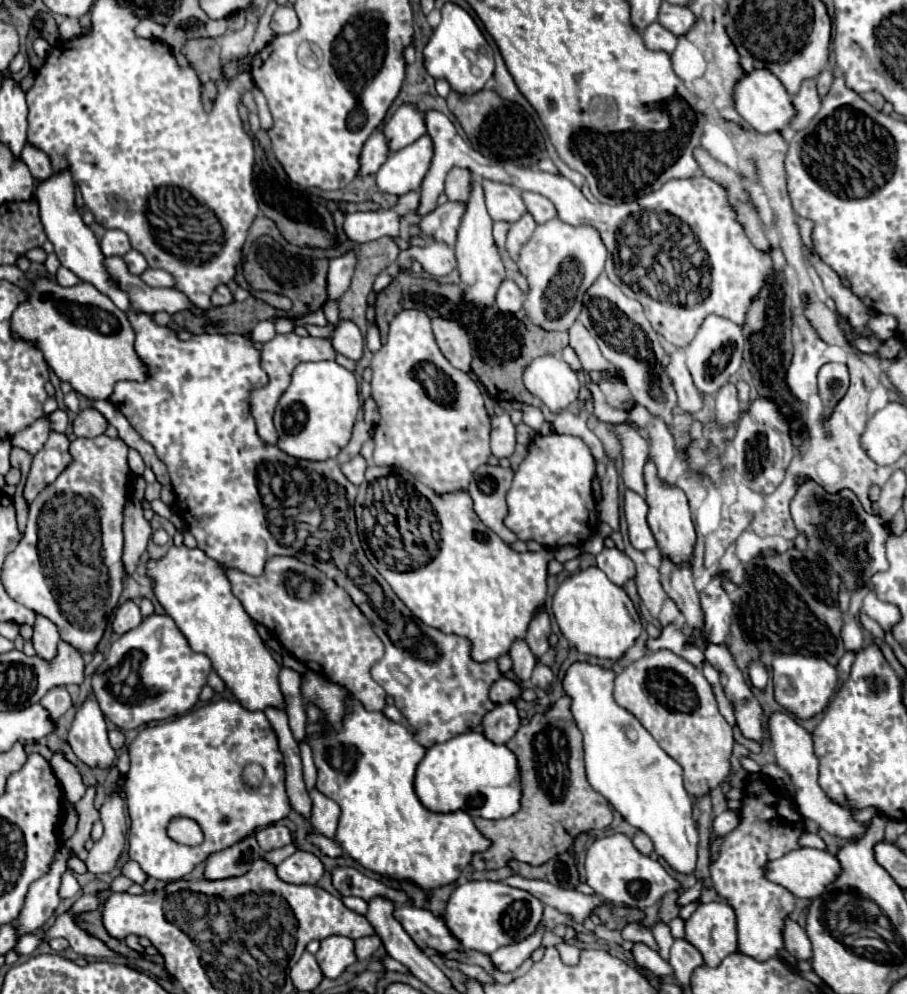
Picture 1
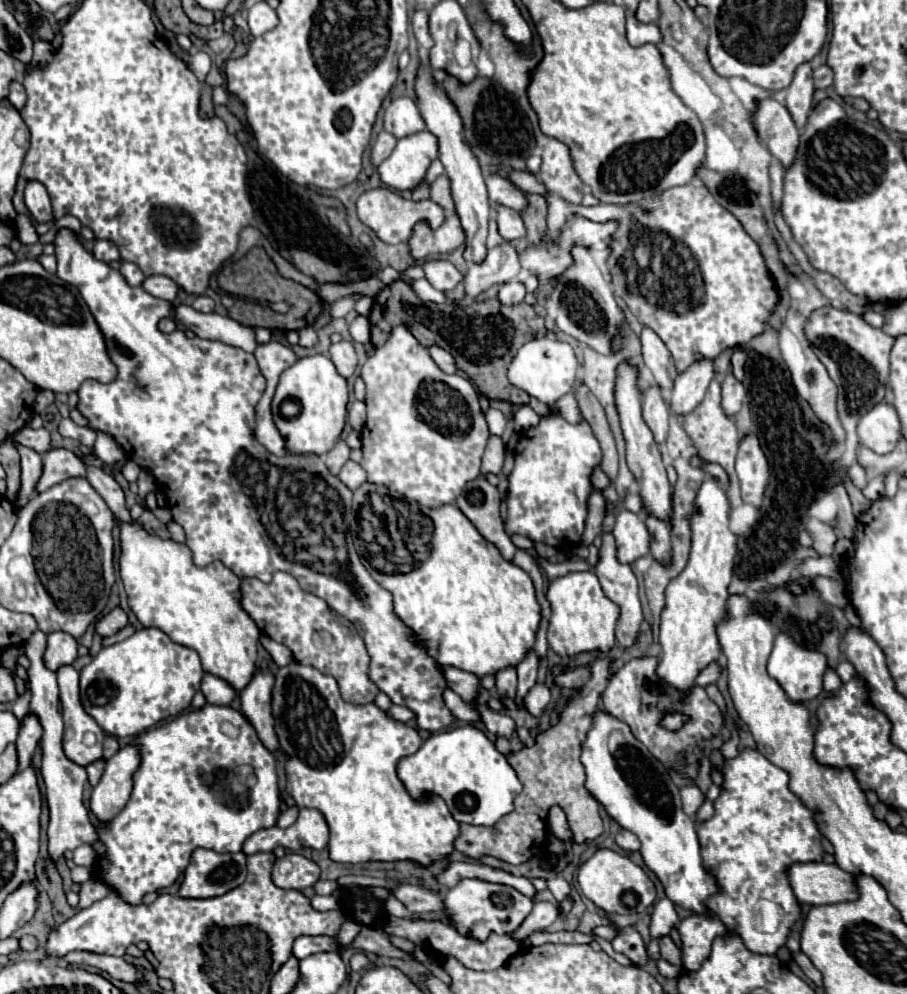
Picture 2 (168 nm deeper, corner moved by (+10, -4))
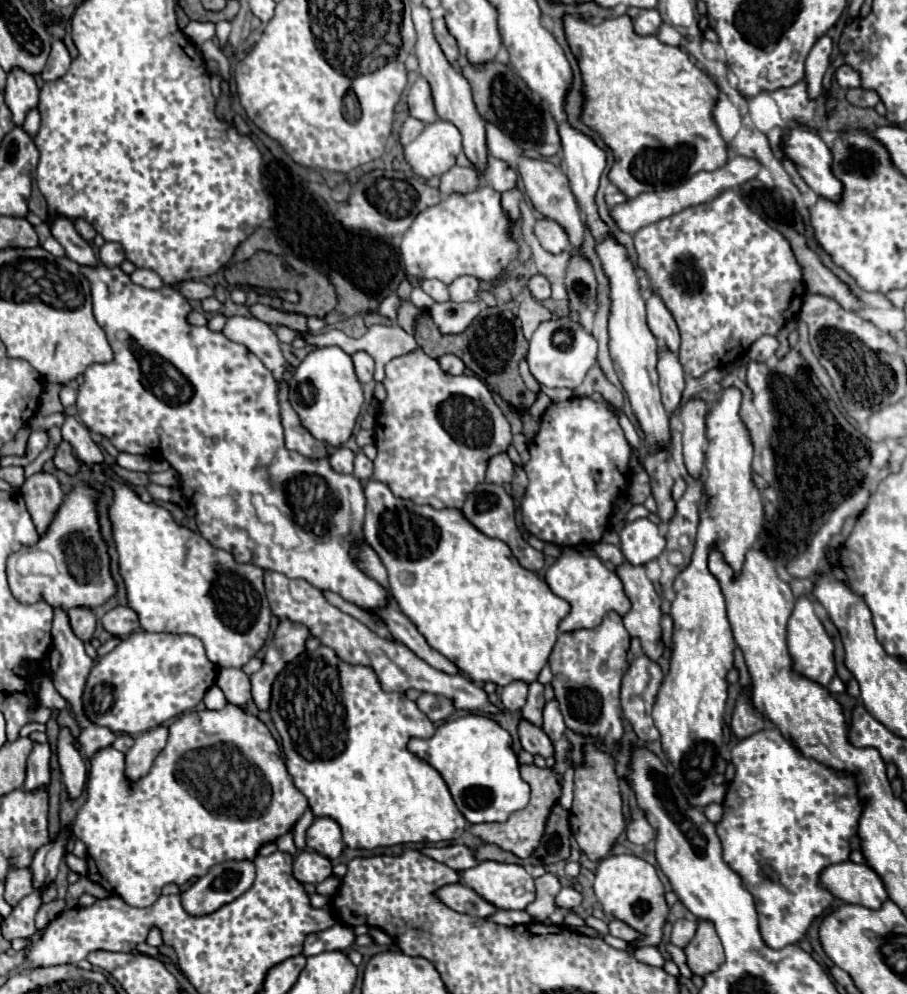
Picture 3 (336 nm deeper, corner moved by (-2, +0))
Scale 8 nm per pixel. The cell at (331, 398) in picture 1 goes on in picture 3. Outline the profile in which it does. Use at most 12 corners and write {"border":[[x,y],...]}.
{"border":[[314,348],[288,400],[314,438],[352,436],[364,404],[352,356]]}

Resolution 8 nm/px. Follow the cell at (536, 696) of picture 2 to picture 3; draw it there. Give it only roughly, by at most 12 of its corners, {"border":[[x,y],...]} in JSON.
{"border":[[556,700],[544,708],[542,730],[554,742],[566,732]]}

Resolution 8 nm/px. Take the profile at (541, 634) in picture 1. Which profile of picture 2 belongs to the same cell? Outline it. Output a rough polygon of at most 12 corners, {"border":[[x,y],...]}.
{"border":[[530,650],[516,666],[518,694],[522,702],[526,692],[536,684],[538,656]]}

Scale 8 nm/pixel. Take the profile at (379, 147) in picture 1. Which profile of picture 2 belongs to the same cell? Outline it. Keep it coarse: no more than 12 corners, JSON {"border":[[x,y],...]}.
{"border":[[380,132],[372,146],[370,162],[380,166],[390,156],[396,138]]}

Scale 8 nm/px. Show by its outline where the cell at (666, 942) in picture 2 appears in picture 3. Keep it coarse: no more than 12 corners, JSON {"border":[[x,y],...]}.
{"border":[[676,920],[670,942],[684,948],[694,938],[698,922]]}

